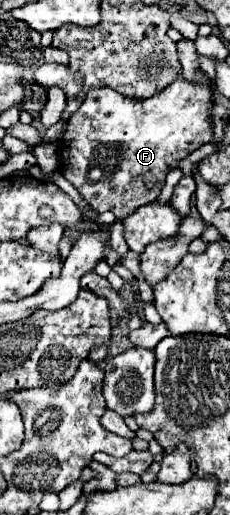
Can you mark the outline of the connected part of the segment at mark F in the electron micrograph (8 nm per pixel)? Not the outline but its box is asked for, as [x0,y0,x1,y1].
[60,69,214,219]

